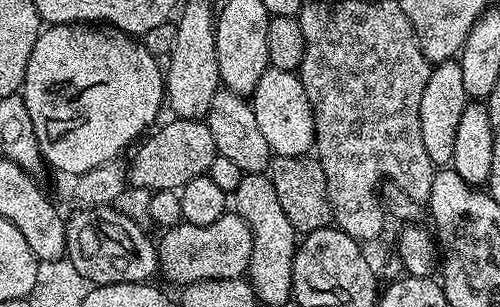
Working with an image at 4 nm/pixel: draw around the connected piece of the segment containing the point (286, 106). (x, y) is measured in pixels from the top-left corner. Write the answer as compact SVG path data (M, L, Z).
M268 67L262 78L258 78L258 86L251 94L250 103L254 119L258 121L258 130L262 130L276 156L307 156L313 151L316 139L314 114L296 72Z

